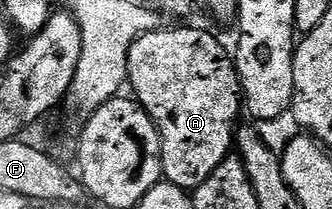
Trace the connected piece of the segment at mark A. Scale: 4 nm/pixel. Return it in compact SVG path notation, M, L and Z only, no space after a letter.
M179 24L176 30L166 30L160 28L143 34L133 44L133 48L129 48L129 60L127 61L127 82L129 83L130 93L136 102L142 106L144 112L153 120L153 124L159 133L159 146L163 149L163 178L168 182L177 184L177 188L194 192L201 184L205 184L205 180L209 180L209 176L213 176L213 172L220 166L224 160L232 153L233 143L237 138L237 125L235 121L239 118L239 110L241 114L241 91L239 89L239 73L235 71L235 59L227 50L210 34L207 30L194 30L191 26L183 26L187 24Z

